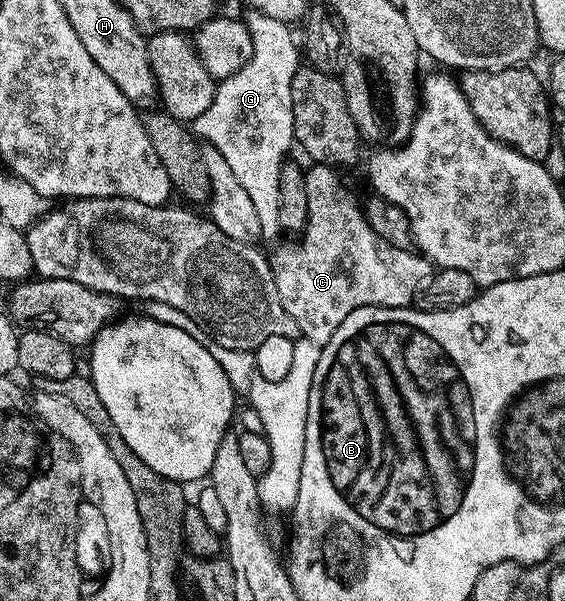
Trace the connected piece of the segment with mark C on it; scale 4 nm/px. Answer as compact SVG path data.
M311 164L306 169L306 186L308 187L308 223L301 235L297 238L298 245L282 245L275 251L274 257L272 253L272 268L274 270L274 282L276 283L276 291L280 295L280 303L284 307L284 311L288 311L288 315L292 315L292 319L298 324L299 334L308 339L312 339L318 345L323 346L332 339L332 335L336 331L336 327L340 327L340 323L344 323L344 319L348 319L348 315L352 315L352 311L356 311L360 307L388 307L389 309L405 309L421 294L426 287L426 282L432 276L432 266L425 257L417 252L411 251L409 248L401 249L392 243L388 243L384 239L380 239L380 235L376 233L374 228L368 223L363 206L354 202L354 197L348 190L342 186L342 181L338 178L339 170L329 165Z

